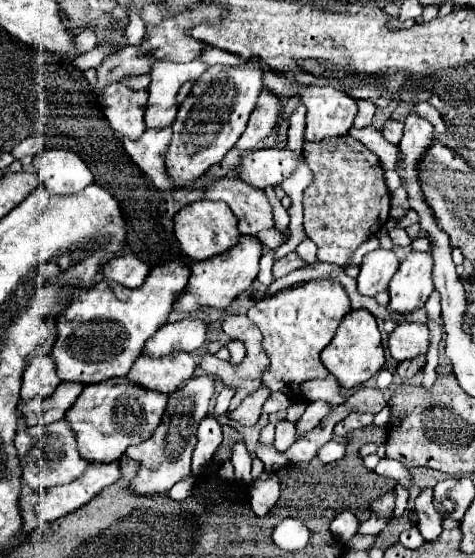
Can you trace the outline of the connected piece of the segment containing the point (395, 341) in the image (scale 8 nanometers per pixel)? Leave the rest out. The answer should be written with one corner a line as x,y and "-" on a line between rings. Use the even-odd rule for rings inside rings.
399,323
389,337
389,353
395,361
413,361
427,353
431,333
425,323

